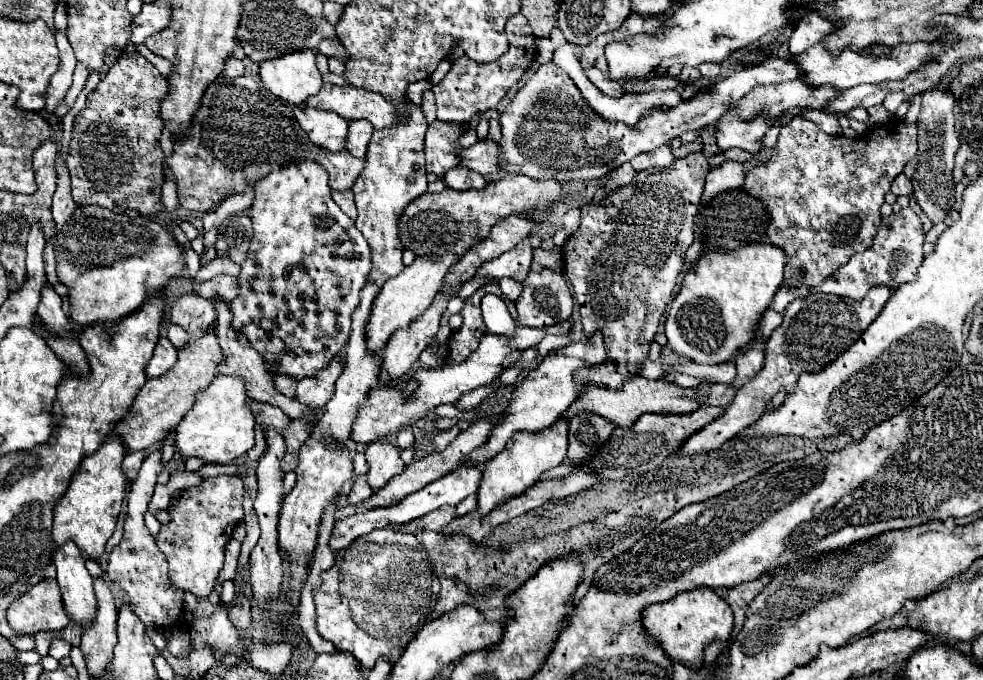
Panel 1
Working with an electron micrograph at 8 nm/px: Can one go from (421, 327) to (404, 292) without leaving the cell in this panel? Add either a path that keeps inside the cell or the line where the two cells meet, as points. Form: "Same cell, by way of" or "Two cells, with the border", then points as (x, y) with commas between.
Two cells, with the border (379, 355), (379, 353), (384, 351), (390, 338), (399, 329), (409, 328), (416, 318), (422, 316), (432, 305), (440, 291)

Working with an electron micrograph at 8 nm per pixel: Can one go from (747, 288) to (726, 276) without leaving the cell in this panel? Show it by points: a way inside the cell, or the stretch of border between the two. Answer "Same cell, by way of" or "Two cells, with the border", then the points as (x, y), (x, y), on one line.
Same cell, by way of (731, 281)

